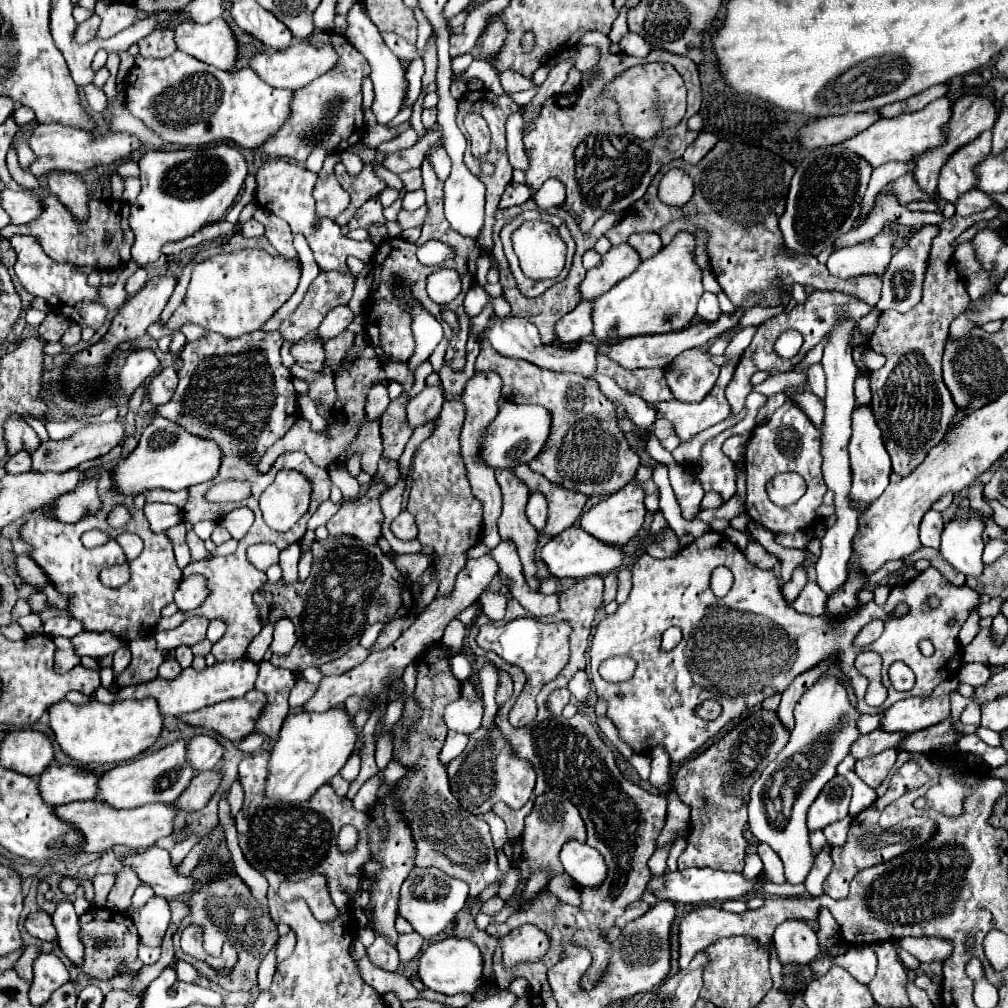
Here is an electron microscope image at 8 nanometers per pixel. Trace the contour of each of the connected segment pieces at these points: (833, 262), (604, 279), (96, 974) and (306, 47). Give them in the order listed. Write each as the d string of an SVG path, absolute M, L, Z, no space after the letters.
M882 229L874 239L858 243L854 247L836 249L826 267L834 277L858 277L862 273L878 273L886 271L886 265L892 257L892 243L898 237L896 229Z
M630 243L612 247L606 255L602 255L602 261L586 273L586 279L580 285L582 299L594 299L606 293L610 287L634 273L640 263L642 259L638 251L630 247Z
M90 907L80 917L80 939L84 943L84 957L78 971L90 979L110 981L112 977L126 971L138 971L142 967L142 961L138 959L138 931L126 913Z
M300 41L296 45L290 45L288 49L276 51L276 53L260 53L254 59L250 59L250 67L266 81L268 85L280 87L280 89L300 89L314 81L316 77L328 73L338 65L338 53L332 43L310 43L310 41Z

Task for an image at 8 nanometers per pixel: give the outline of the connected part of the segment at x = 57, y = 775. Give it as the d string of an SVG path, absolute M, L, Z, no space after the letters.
M52 765L38 779L42 797L50 805L66 805L72 801L92 801L98 795L100 773L76 765Z

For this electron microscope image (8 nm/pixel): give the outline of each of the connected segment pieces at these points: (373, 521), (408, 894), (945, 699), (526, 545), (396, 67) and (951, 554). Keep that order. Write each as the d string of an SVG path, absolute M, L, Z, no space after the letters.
M376 481L360 501L342 503L338 513L326 523L330 535L352 535L364 543L376 543L382 535L380 527L384 521L384 513L380 509L380 493L386 489L390 489L386 483Z
M414 867L400 889L398 911L404 919L408 919L416 933L424 939L436 939L444 929L456 919L458 911L464 909L468 897L468 885L460 879L446 875L436 867Z
M942 681L930 697L910 697L894 703L882 715L882 729L914 733L932 727L950 717L950 691L958 687L958 681Z
M508 469L496 471L496 481L498 481L498 485L502 489L502 495L504 495L504 507L502 507L502 515L498 519L500 537L502 537L502 541L512 541L516 545L516 551L520 555L520 561L522 561L522 567L524 567L524 579L526 579L528 587L534 589L534 591L540 591L540 579L536 577L538 567L536 567L536 561L534 561L534 551L538 547L538 531L530 525L530 521L526 519L526 513L524 513L524 507L528 503L528 489L522 487L522 483Z
M354 1L354 5L348 11L346 21L348 21L346 39L368 59L368 63L372 67L370 79L374 83L374 93L376 93L374 103L372 103L372 111L376 115L376 123L378 125L388 125L399 114L402 101L404 101L404 95L406 95L404 93L404 89L406 89L406 77L404 77L402 63L400 63L400 59L396 59L396 55L384 43L378 27L372 23L372 19L366 13L366 5L362 5L360 1Z
M958 509L954 517L958 519L948 521L942 531L940 555L960 573L968 577L980 577L984 573L984 543L980 537L984 523L972 509Z

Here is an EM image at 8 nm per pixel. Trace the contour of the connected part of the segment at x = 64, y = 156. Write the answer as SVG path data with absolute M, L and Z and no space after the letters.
M38 125L34 129L34 135L30 137L30 149L36 155L36 161L30 165L30 173L36 177L46 175L52 169L58 171L72 171L72 173L86 173L100 165L112 165L116 161L128 159L134 151L142 147L142 141L138 135L130 133L96 133L96 131L84 131L70 125Z

